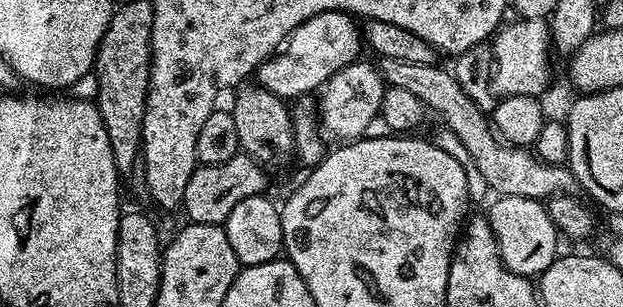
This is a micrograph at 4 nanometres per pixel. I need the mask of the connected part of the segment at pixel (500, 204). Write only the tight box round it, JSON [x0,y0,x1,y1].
[487,194,559,276]

